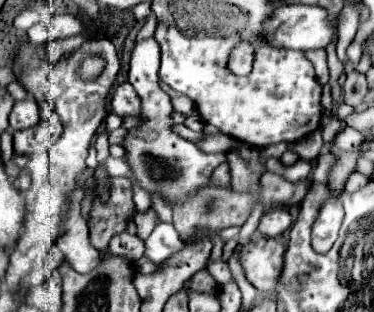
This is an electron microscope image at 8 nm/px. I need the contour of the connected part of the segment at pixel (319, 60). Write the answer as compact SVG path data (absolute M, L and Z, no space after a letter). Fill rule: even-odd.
M306 52L306 58L314 64L318 82L320 84L328 84L328 60L326 60L326 52Z

